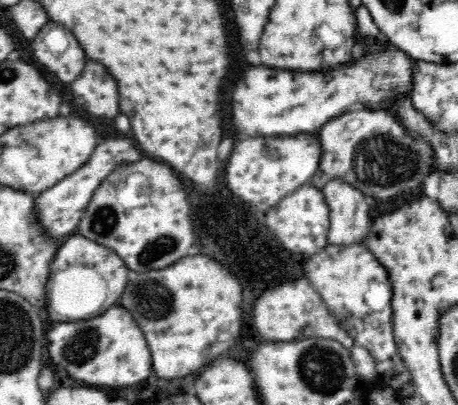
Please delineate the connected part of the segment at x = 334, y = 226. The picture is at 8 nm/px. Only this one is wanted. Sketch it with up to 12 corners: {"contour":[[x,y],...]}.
{"contour":[[341,177],[322,188],[328,243],[369,232],[370,198]]}

